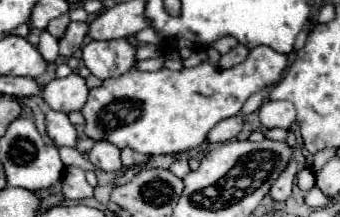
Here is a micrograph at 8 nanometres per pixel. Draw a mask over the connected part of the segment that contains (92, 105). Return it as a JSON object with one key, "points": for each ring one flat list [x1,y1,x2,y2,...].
{"points":[[255,47,249,51,247,59,231,69,215,69,209,63,201,63,193,69,181,69,181,71,171,71,171,69,161,69,153,73,139,71,131,67,121,77,115,79,105,79,101,87,95,87,89,91,87,103,83,105,81,113,85,117,85,135,93,141,109,141,119,149,133,149,139,151,147,157,151,155,163,155,163,153,179,153,179,151,189,151,205,143,207,133,227,117,233,117,241,111,243,103,249,99,249,95,277,83,281,79,281,71,287,65,287,55,281,55,269,47]]}

